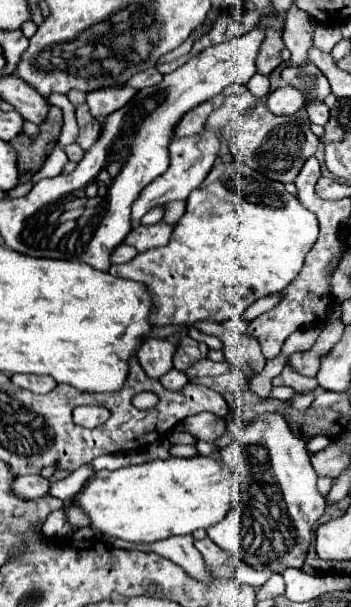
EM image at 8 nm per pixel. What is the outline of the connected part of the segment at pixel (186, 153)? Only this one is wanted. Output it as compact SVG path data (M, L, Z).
M204 130L204 132L196 134L196 136L174 140L170 144L170 166L168 166L168 170L162 176L158 176L152 184L148 184L144 188L144 192L140 194L136 204L132 206L132 220L138 222L154 206L168 204L172 200L186 200L188 194L194 188L198 188L202 184L202 180L208 176L208 172L212 170L212 164L216 160L218 148L220 148L220 138L222 138L220 134L212 134L212 132Z

